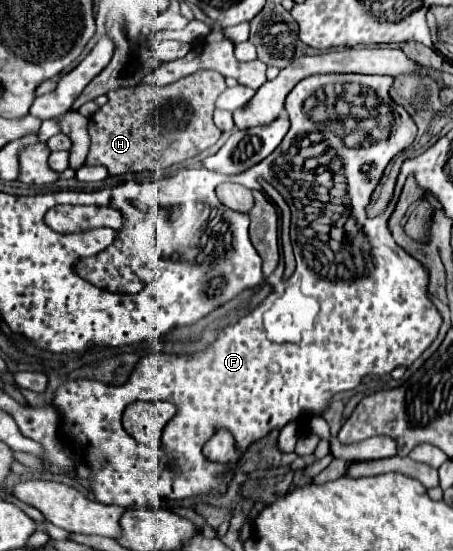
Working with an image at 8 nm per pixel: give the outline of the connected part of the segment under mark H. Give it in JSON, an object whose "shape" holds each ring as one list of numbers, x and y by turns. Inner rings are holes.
{"shape":[[199,71,167,87,125,87,109,91,109,101,89,119,91,149,87,165,103,165,109,177,137,171,163,169,199,155,217,143,219,127,213,123,215,99,225,89,225,79,217,71]]}

